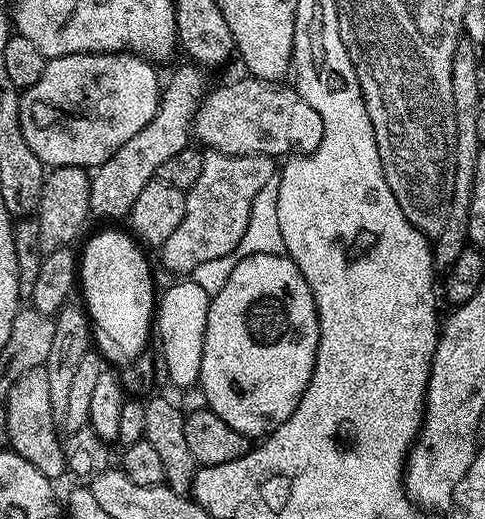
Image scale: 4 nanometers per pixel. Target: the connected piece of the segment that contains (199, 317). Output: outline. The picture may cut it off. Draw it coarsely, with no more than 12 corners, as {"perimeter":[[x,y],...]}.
{"perimeter":[[175,280],[157,298],[161,366],[196,385],[212,295]]}

